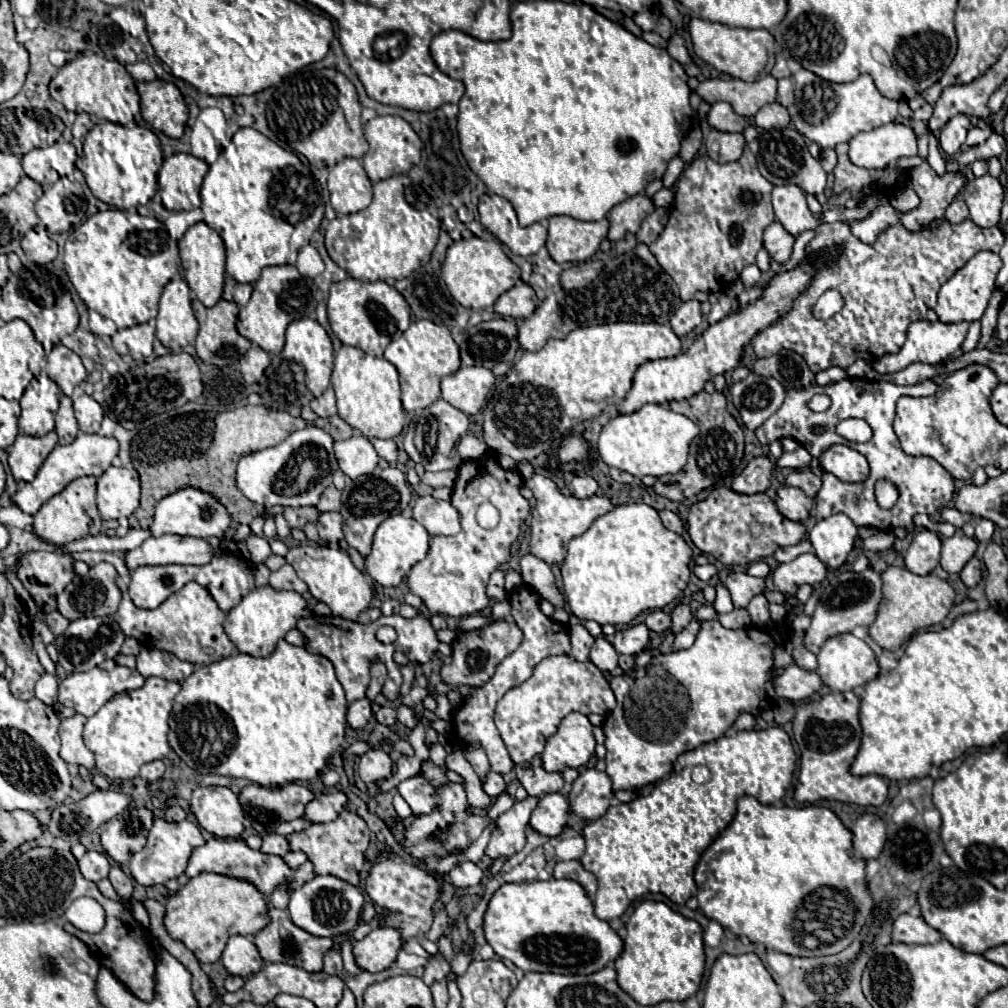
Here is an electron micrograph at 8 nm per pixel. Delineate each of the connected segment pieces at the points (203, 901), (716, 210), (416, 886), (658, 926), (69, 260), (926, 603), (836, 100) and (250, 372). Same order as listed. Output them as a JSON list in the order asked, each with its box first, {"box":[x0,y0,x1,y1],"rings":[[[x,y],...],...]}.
[{"box":[163,872,267,962],"rings":[[[203,872],[165,898],[163,924],[169,936],[183,942],[199,962],[217,962],[229,936],[253,936],[265,928],[267,922],[267,902],[263,894],[245,880],[221,874]]]},{"box":[649,140,775,300],"rings":[[[753,140],[745,146],[743,156],[729,164],[715,164],[707,156],[699,156],[691,164],[687,164],[683,174],[679,176],[675,184],[674,202],[669,209],[668,222],[657,240],[649,244],[649,248],[655,254],[661,268],[679,286],[681,300],[691,300],[697,290],[701,292],[725,290],[735,278],[739,278],[741,270],[747,264],[755,262],[755,254],[763,246],[763,230],[775,220],[771,208],[773,184],[765,180],[757,170],[757,150],[759,144],[757,140]]]},{"box":[365,852,441,940],"rings":[[[383,852],[365,880],[365,890],[373,900],[373,904],[379,906],[379,910],[391,910],[385,914],[385,926],[397,928],[403,934],[403,940],[407,940],[417,932],[427,932],[431,928],[433,920],[431,906],[439,898],[441,884],[421,866],[407,864],[399,856]]]},{"box":[615,900,703,1006],"rings":[[[643,900],[625,926],[625,948],[615,960],[619,986],[639,1004],[653,1006],[663,1000],[687,1000],[697,994],[703,972],[703,928],[699,922],[681,916],[665,902]]]},{"box":[65,210,180,328],"rings":[[[121,210],[97,212],[87,218],[65,242],[65,272],[73,282],[77,294],[87,304],[87,308],[99,312],[101,316],[113,320],[117,328],[129,328],[135,324],[151,322],[157,316],[159,296],[163,286],[179,273],[180,257],[178,242],[169,238],[165,228],[155,232],[137,232]]]},{"box":[869,566,955,650],"rings":[[[889,566],[881,572],[881,582],[883,598],[877,608],[875,622],[869,626],[869,636],[885,650],[899,650],[903,642],[909,640],[909,636],[917,630],[943,622],[955,600],[955,590],[945,580],[933,574],[917,576],[905,568]]]},{"box":[789,70,899,148],"rings":[[[799,70],[795,76],[793,76],[793,82],[795,82],[795,106],[789,108],[791,112],[791,122],[793,126],[805,136],[809,138],[811,142],[817,142],[821,148],[835,148],[837,144],[841,142],[849,142],[857,132],[863,132],[863,130],[873,130],[873,128],[879,128],[883,124],[889,124],[897,118],[897,106],[899,102],[897,100],[889,100],[885,98],[877,88],[875,88],[875,82],[869,74],[861,74],[857,80],[853,82],[847,82],[847,84],[833,84],[833,82],[827,82],[819,76],[815,76],[813,72],[809,70]]]},{"box":[241,344,269,384],"rings":[[[253,344],[249,352],[241,358],[241,374],[247,384],[257,382],[263,376],[267,366],[269,366],[269,354],[261,350],[257,344]]]}]

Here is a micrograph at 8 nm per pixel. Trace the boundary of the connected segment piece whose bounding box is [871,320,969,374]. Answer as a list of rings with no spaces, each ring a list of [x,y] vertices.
[[[917,320],[909,326],[907,330],[907,342],[903,344],[903,348],[897,354],[887,354],[879,360],[875,360],[871,366],[879,372],[879,374],[889,374],[889,372],[897,372],[903,370],[905,366],[913,364],[913,362],[925,362],[925,364],[937,364],[947,360],[949,356],[953,356],[967,334],[969,324],[967,322],[959,322],[959,324],[945,324],[945,322],[929,322],[929,320]]]

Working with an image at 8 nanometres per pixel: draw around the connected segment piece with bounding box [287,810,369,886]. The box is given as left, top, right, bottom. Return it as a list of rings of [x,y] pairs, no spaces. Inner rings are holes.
[[[343,810],[337,820],[327,824],[311,824],[307,830],[287,836],[291,850],[301,850],[315,866],[315,874],[331,874],[353,886],[359,886],[359,872],[363,870],[365,850],[369,846],[369,828],[357,814]]]

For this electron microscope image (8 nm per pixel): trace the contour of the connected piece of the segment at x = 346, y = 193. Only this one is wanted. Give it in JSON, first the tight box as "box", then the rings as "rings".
{"box":[327,158,371,214],"rings":[[[343,158],[327,178],[331,206],[337,214],[353,214],[371,204],[371,180],[357,158]]]}

